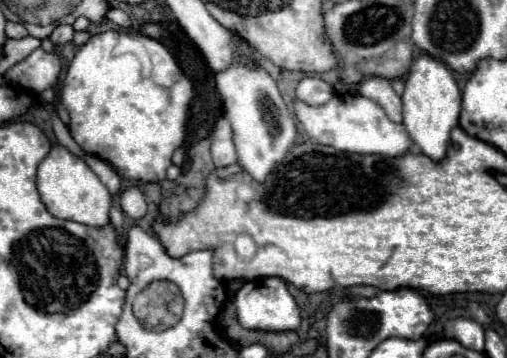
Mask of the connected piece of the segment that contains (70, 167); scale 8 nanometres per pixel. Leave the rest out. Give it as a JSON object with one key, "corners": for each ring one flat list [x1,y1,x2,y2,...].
{"corners":[[53,145,49,155,39,163,37,169,37,191,41,195,43,205,53,217,77,221,91,227,109,225,109,209,111,209,111,193,99,181,99,177,91,171,91,167,75,157,63,145]]}

